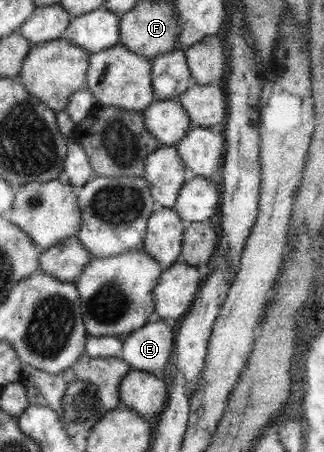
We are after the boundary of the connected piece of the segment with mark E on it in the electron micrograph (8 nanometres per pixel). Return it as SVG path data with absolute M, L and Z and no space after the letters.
M153 318L148 321L145 326L140 329L130 332L123 338L121 360L137 370L143 372L151 372L151 374L159 375L163 372L165 364L172 361L174 353L174 340L172 323L163 321L158 318Z

